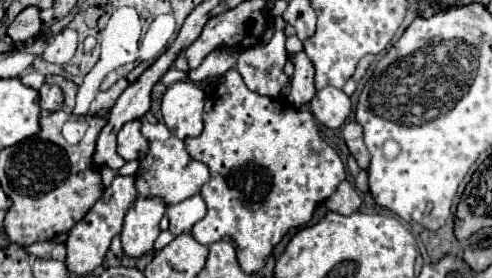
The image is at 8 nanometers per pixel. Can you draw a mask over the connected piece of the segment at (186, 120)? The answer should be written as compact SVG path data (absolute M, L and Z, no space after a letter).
M191 81L171 85L161 103L161 113L167 129L179 137L197 137L203 131L203 99L205 93Z

